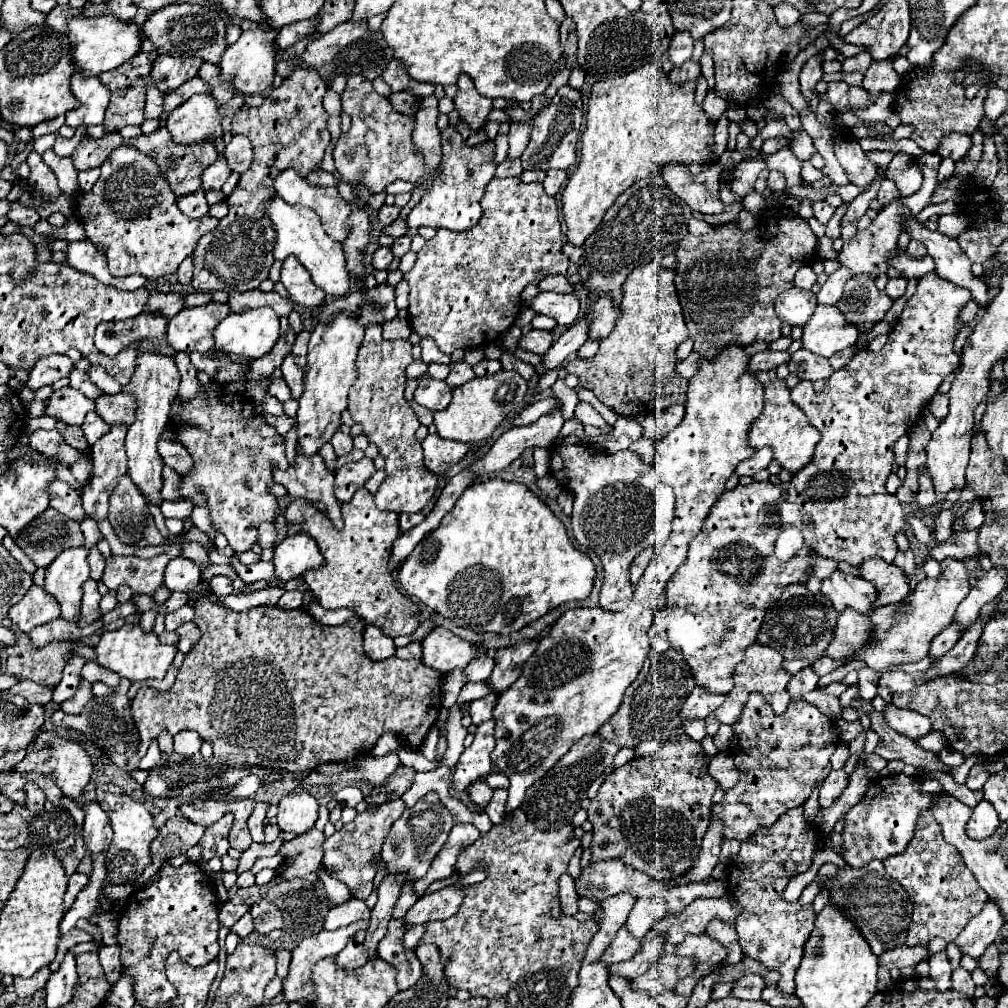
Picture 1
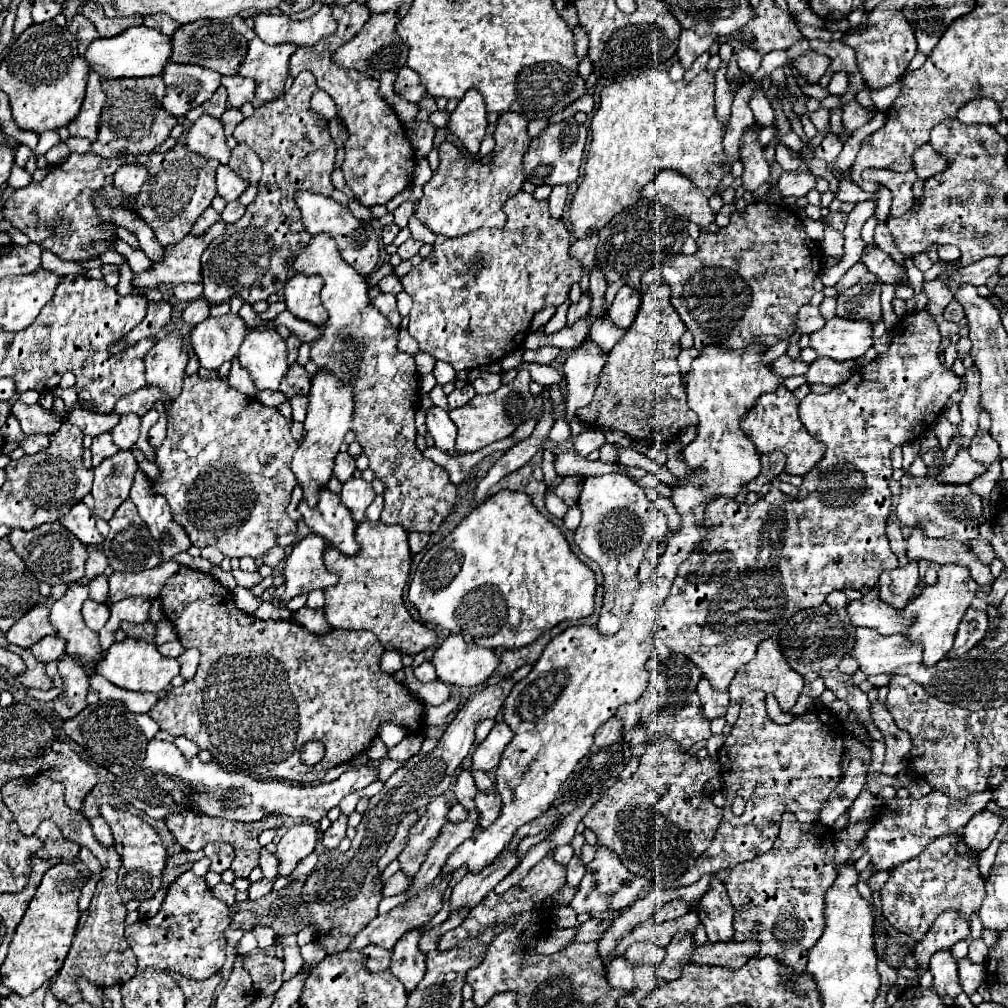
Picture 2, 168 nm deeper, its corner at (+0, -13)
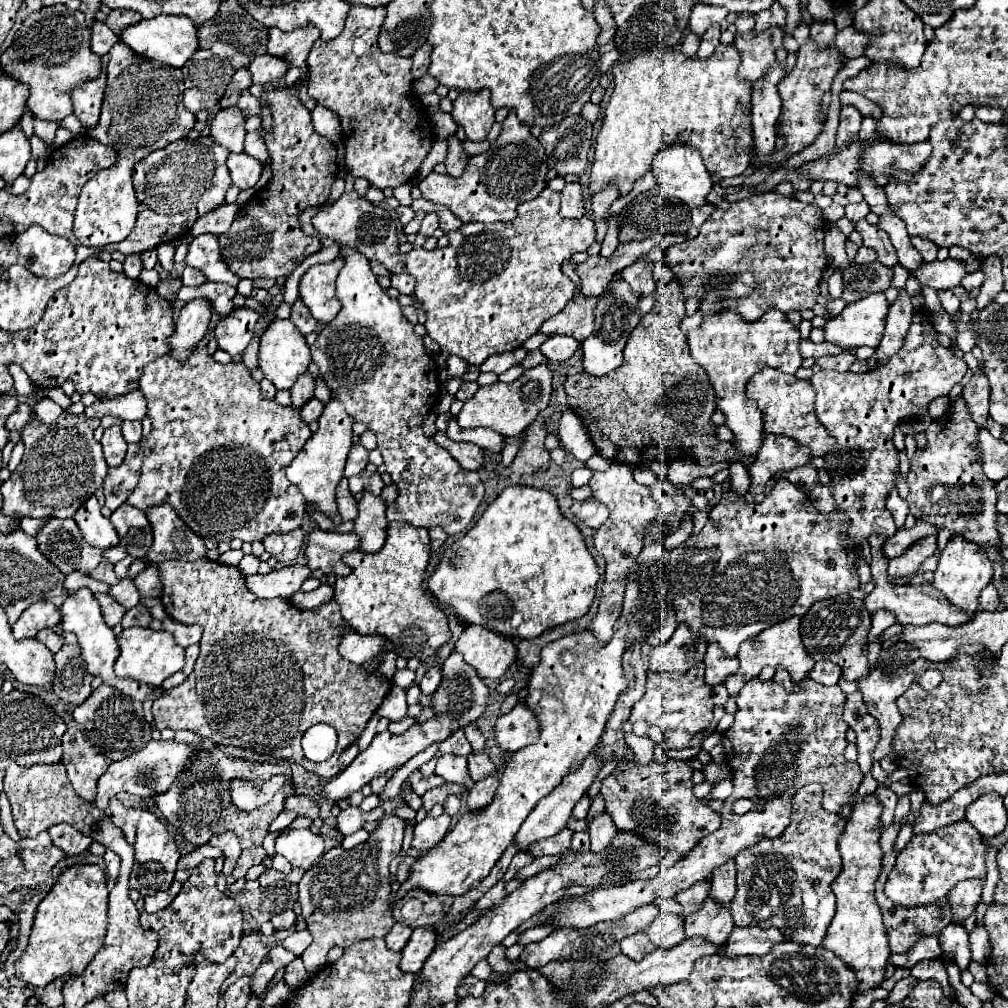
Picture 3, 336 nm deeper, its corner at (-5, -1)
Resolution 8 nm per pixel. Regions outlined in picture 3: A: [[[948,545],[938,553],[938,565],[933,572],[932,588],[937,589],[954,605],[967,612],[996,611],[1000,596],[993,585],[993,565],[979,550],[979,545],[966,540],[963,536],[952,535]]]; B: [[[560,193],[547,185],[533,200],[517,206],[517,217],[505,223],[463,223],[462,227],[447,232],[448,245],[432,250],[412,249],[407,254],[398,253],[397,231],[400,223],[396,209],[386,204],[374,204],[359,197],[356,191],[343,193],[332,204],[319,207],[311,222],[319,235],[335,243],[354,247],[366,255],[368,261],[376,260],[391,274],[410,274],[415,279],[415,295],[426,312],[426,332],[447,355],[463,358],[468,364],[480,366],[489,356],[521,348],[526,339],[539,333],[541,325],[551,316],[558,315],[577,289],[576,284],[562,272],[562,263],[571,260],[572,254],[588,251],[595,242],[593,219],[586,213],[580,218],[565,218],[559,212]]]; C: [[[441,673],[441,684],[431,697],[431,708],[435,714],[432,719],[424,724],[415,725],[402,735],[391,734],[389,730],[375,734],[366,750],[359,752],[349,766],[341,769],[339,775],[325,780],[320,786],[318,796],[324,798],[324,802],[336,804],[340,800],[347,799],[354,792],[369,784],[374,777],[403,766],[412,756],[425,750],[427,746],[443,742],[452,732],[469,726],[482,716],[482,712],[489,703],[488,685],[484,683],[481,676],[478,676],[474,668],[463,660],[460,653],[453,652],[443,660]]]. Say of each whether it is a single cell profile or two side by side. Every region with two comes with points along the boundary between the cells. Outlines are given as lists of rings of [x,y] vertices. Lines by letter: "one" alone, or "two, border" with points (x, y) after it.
A: two, border (991, 582), (979, 592), (977, 597), (979, 610)
B: one
C: one

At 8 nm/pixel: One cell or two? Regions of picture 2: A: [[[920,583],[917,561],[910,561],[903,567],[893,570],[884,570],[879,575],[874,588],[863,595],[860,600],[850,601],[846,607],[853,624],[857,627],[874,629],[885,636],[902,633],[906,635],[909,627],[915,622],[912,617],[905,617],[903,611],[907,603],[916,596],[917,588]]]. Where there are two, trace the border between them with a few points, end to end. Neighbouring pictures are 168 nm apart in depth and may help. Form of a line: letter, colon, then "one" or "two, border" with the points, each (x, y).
A: two, border (876, 584), (878, 596), (902, 612)

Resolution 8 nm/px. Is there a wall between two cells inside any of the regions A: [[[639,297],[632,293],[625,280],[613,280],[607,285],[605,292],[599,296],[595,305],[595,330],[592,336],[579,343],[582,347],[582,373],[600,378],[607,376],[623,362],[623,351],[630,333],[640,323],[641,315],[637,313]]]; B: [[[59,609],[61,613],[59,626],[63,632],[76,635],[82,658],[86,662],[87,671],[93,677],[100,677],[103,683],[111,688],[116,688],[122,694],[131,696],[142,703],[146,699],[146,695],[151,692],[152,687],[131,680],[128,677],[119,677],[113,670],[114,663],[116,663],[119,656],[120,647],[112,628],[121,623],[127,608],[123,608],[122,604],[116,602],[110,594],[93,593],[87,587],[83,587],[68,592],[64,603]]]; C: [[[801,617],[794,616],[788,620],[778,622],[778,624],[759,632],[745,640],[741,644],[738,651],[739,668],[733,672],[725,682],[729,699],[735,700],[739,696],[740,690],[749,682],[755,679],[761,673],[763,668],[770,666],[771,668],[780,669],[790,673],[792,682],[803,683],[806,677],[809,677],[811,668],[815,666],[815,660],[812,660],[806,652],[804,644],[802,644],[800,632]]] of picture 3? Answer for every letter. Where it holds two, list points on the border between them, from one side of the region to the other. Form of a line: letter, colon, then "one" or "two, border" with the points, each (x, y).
A: one
B: two, border (94, 593), (93, 597), (98, 603), (102, 619), (111, 629)
C: one

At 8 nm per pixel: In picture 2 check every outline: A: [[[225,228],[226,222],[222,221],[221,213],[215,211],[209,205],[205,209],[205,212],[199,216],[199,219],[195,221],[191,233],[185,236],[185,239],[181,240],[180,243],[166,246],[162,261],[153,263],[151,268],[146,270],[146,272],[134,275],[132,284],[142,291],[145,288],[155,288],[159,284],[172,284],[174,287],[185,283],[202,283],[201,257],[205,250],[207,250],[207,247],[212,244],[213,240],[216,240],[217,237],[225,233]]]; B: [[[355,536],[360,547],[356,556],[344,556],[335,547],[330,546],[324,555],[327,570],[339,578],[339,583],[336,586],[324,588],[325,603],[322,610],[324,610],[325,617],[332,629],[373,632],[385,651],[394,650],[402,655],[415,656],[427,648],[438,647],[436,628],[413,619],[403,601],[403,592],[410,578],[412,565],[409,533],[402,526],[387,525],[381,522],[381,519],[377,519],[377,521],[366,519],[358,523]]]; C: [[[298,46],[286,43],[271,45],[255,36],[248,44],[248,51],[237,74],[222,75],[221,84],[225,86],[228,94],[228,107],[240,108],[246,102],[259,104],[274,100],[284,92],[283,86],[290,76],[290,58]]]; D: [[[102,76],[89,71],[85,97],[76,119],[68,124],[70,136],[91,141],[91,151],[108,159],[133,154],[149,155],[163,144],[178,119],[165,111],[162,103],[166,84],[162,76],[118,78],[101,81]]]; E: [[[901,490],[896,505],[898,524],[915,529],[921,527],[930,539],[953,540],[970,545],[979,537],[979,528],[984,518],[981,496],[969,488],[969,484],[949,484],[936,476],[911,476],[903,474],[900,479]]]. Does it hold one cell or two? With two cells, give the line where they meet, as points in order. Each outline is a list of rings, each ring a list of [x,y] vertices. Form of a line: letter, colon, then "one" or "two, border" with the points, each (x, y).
A: two, border (221, 221), (216, 222), (203, 235), (190, 234)
B: one
C: two, border (237, 75), (249, 77), (256, 84), (254, 91), (255, 101)
D: two, border (102, 82), (101, 86), (105, 94), (105, 104), (100, 113), (96, 137), (92, 143)
E: one

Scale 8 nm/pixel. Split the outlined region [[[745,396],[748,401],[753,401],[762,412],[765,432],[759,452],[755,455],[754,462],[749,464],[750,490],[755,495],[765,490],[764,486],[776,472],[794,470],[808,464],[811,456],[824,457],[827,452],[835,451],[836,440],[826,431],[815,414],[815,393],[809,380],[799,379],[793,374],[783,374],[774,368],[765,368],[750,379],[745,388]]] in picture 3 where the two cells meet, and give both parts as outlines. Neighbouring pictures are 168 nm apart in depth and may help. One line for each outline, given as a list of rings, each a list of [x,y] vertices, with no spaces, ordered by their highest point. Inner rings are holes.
[[[765,368],[750,379],[745,388],[745,396],[762,412],[765,435],[788,436],[801,446],[810,448],[812,457],[824,457],[827,452],[835,451],[836,440],[815,414],[815,393],[809,380],[799,379],[793,374],[783,374],[774,368]]]
[[[767,434],[763,438],[754,462],[749,464],[750,490],[760,494],[776,472],[788,472],[811,460],[810,448],[801,446],[788,436]]]

